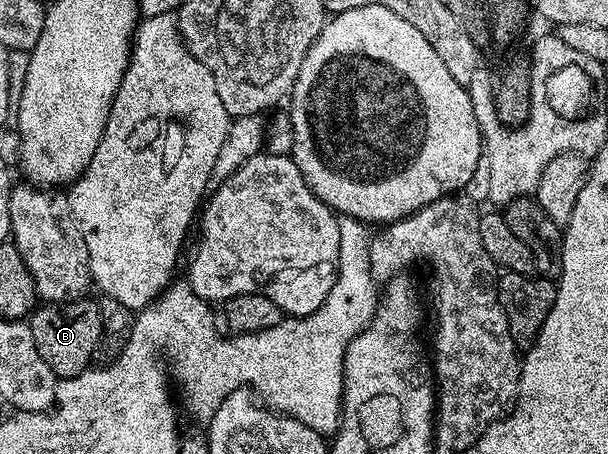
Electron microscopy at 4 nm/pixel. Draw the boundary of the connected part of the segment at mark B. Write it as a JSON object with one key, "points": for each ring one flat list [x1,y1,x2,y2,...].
{"points":[[92,299,71,300,67,304,42,303,28,317,31,338,35,338,35,350,51,366,58,378,77,376,94,363,97,343,101,337,101,315]]}

